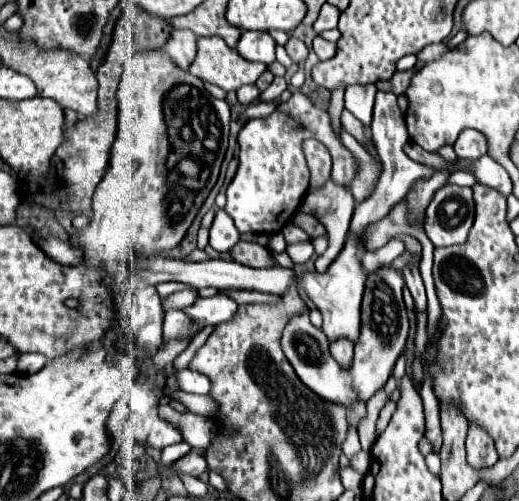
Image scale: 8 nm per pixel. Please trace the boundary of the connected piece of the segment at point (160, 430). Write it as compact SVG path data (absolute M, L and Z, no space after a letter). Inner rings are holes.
M157 419L149 431L147 443L155 449L163 449L167 445L173 445L173 441L183 441L183 433L175 423L169 423L167 419Z

